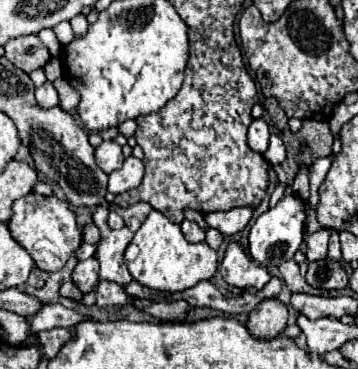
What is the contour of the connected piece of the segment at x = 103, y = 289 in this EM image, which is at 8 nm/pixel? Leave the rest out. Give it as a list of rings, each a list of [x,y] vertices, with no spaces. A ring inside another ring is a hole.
[[[101,280],[97,284],[97,306],[123,306],[129,302],[131,302],[131,296],[127,296],[119,284],[107,282],[107,280]]]

